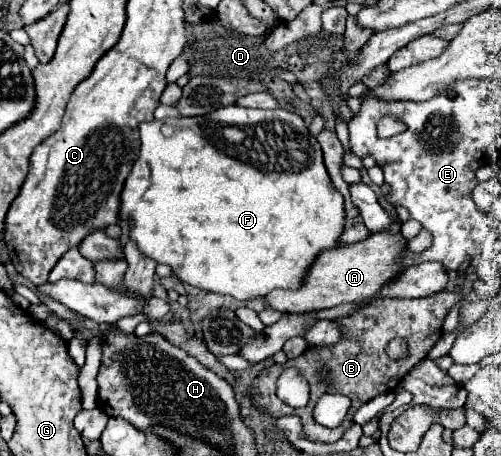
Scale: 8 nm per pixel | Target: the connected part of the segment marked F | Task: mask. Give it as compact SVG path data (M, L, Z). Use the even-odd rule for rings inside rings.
M226 106L200 118L144 122L140 140L140 156L122 190L120 216L130 222L130 238L136 240L140 252L170 266L184 284L242 302L264 298L276 288L298 290L316 256L340 246L344 198L332 188L322 148L296 112ZM224 126L248 128L248 152L238 152L224 142Z

